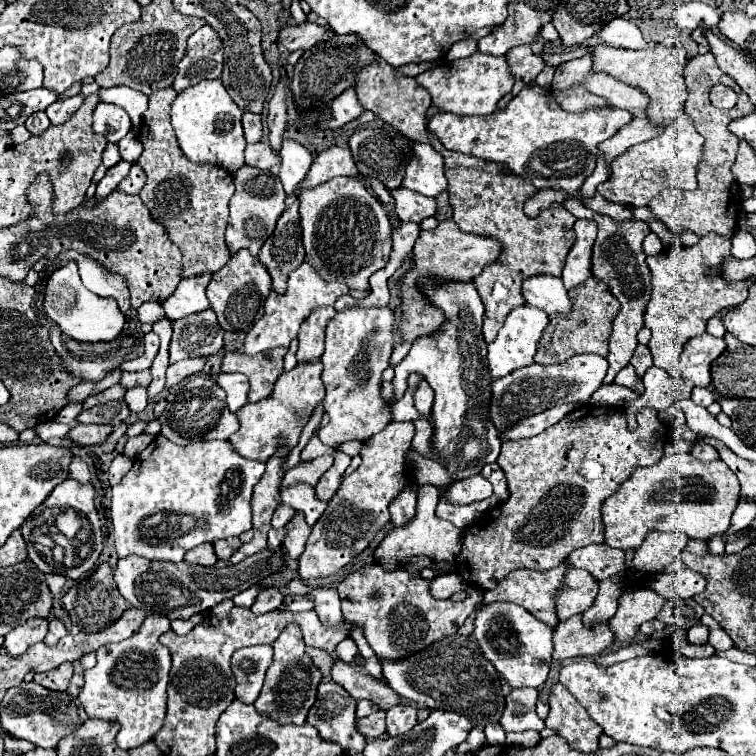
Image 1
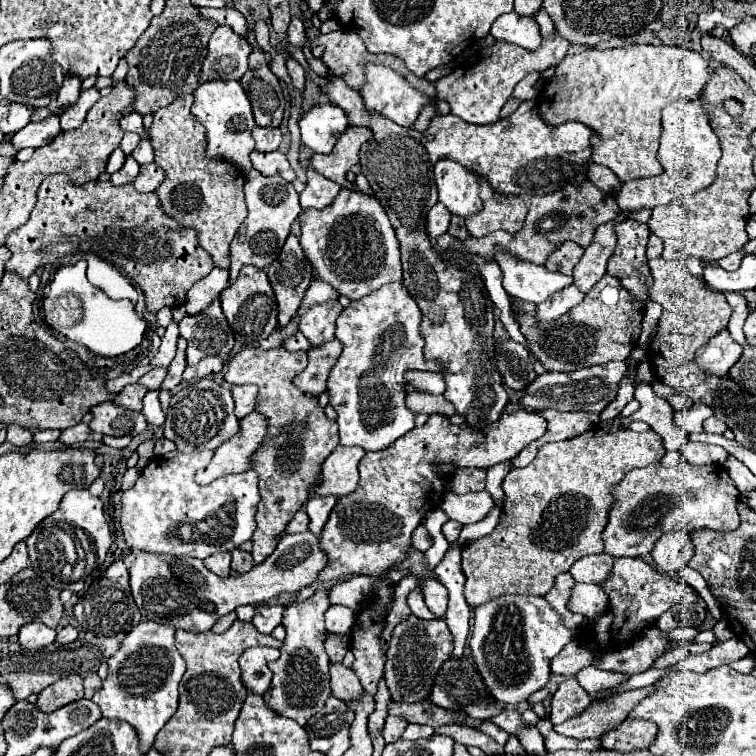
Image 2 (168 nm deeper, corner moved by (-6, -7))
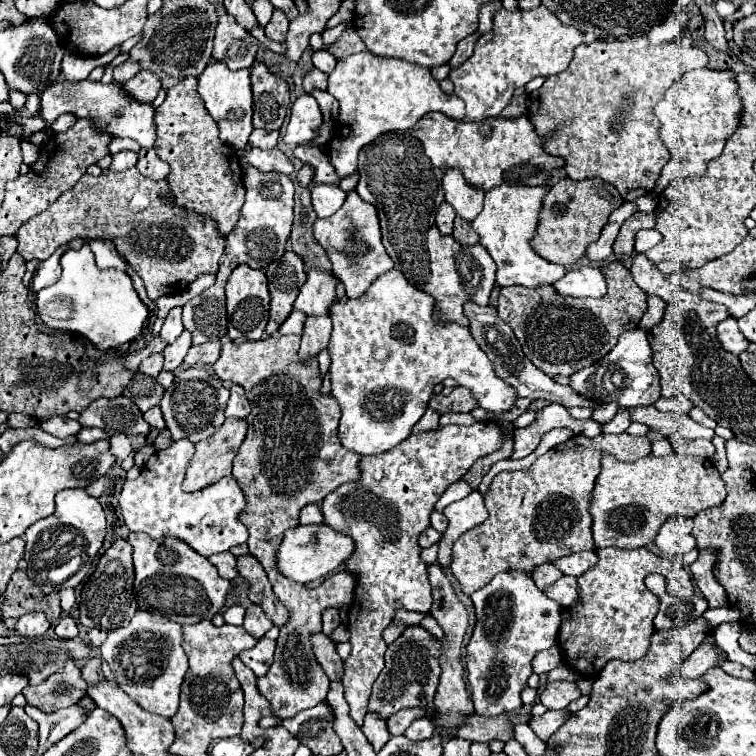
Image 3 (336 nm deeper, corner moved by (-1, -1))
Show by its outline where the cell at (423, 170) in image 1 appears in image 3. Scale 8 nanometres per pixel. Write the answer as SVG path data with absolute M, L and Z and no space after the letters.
M459 169L445 171L443 191L445 191L445 201L453 205L457 215L463 217L465 221L473 221L481 213L485 191L475 189L471 183L467 183L465 175Z

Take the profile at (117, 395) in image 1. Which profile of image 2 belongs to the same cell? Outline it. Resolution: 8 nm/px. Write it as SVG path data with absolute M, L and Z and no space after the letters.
M134 383L134 385L128 385L116 399L116 405L120 407L128 407L128 409L136 409L140 411L142 409L142 399L144 395L148 393L148 389L140 383Z

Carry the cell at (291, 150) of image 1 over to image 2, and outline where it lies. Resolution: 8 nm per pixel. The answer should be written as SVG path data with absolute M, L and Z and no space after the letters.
M308 169L308 185L306 189L300 193L300 205L302 209L324 209L330 207L338 195L342 187L326 177L322 177L320 173Z

